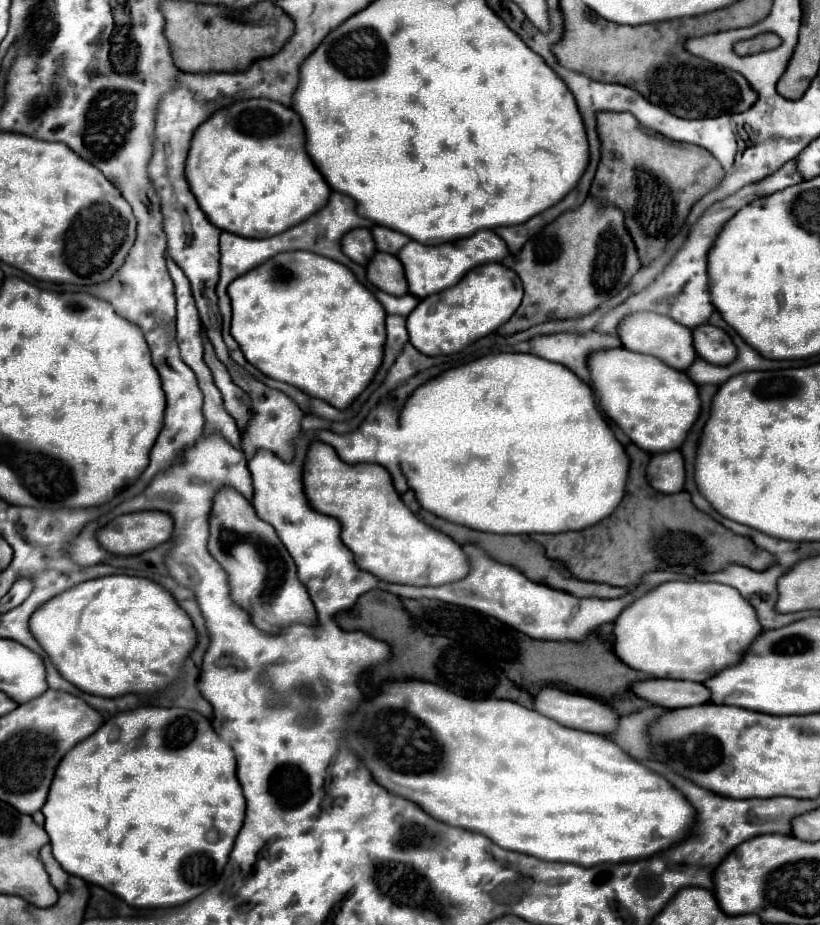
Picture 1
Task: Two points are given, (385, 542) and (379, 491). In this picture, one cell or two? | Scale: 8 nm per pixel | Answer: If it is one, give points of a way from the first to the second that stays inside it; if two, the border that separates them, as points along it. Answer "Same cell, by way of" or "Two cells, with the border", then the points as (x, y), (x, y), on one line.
Same cell, by way of (383, 517)

